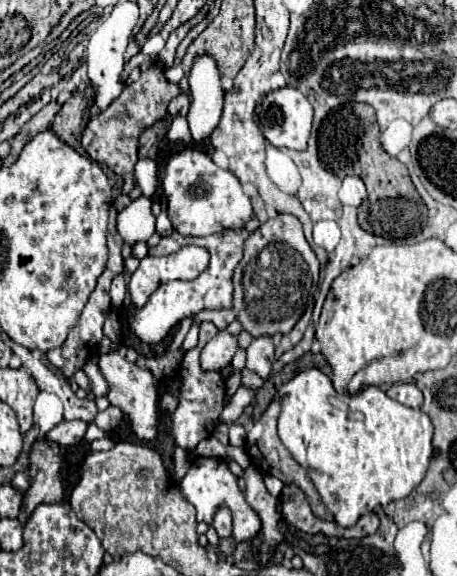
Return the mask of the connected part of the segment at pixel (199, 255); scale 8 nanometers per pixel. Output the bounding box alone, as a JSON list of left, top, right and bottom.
[128,246,208,308]

